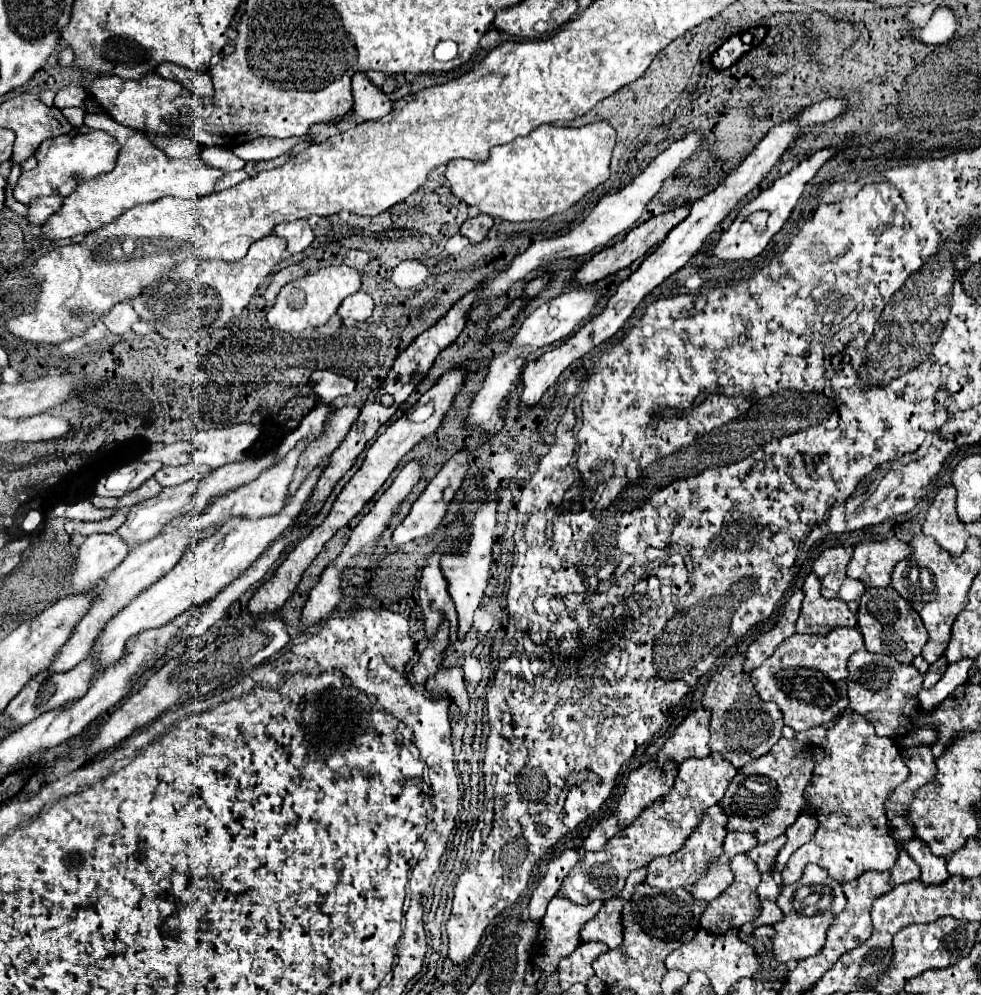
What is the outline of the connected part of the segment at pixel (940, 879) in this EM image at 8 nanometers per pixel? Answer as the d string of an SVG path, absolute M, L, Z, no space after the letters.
M912 838L912 840L904 840L904 844L900 844L912 858L914 862L920 866L922 874L920 874L920 882L922 884L944 884L944 880L950 878L948 870L946 870L946 860L940 856L934 856L928 848L928 844L924 844L920 838Z

